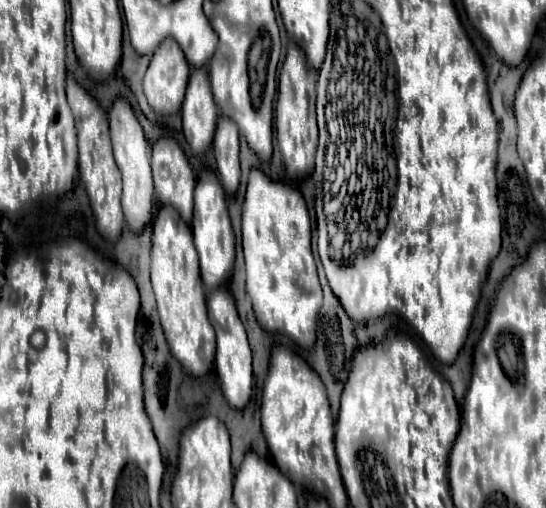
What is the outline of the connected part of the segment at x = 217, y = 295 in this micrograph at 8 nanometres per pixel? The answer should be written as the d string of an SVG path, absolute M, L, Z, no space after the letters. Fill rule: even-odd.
M226 287L222 291L208 293L208 319L216 331L216 377L220 383L220 391L228 405L242 409L248 405L252 395L252 353L246 339L244 325L238 317L234 299Z

